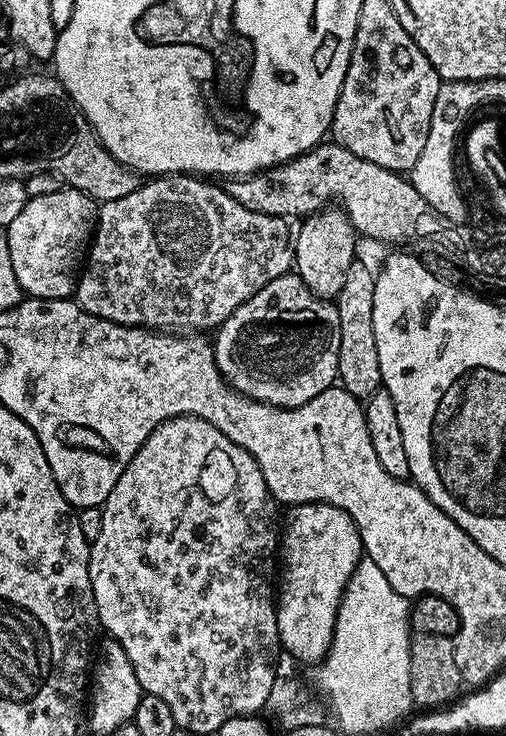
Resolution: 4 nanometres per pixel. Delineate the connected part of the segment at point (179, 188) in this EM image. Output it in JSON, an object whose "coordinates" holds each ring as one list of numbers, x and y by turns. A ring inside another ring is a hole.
{"coordinates":[[173,174,170,176,157,176,141,183,134,194,126,194,126,198,114,198,103,201,98,208,96,230,90,241,90,247,86,252,86,263,76,282,74,299,82,310,94,314,98,318,106,318,110,322,129,324,132,328,150,328,157,332,170,332,176,334,200,334,209,328,215,330,223,324,242,302,246,302,262,286,274,282,274,278,289,275,293,271,296,259,296,228,291,224,287,216,271,216,270,214,258,214,254,210,246,210,230,194,216,182,209,182,204,178,197,178,192,174]]}

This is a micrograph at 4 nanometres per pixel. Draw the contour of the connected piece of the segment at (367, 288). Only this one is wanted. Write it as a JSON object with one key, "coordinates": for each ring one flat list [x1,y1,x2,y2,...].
{"coordinates":[[357,258,352,261,350,270,346,270,342,290,338,290,334,297,340,331,336,371,338,384,361,402,382,388,382,366,378,366,378,342,374,342,374,286,377,273,371,272,362,260]]}

